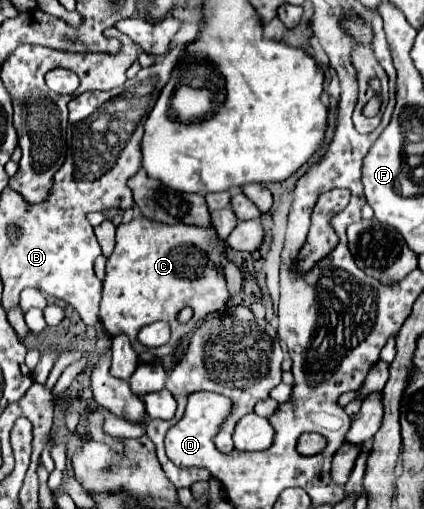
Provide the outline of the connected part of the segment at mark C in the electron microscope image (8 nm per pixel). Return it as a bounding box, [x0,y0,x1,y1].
[101,218,229,358]

